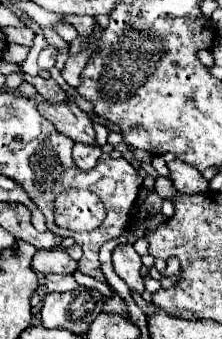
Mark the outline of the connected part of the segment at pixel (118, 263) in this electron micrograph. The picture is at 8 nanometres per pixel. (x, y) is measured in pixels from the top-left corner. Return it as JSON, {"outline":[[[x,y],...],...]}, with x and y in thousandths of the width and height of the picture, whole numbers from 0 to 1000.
{"outline":[[[541,723],[514,735],[505,746],[505,776],[514,776],[514,799],[523,811],[595,853],[640,864],[649,858],[649,835],[640,835],[640,770],[631,752],[604,740],[595,723]]]}

